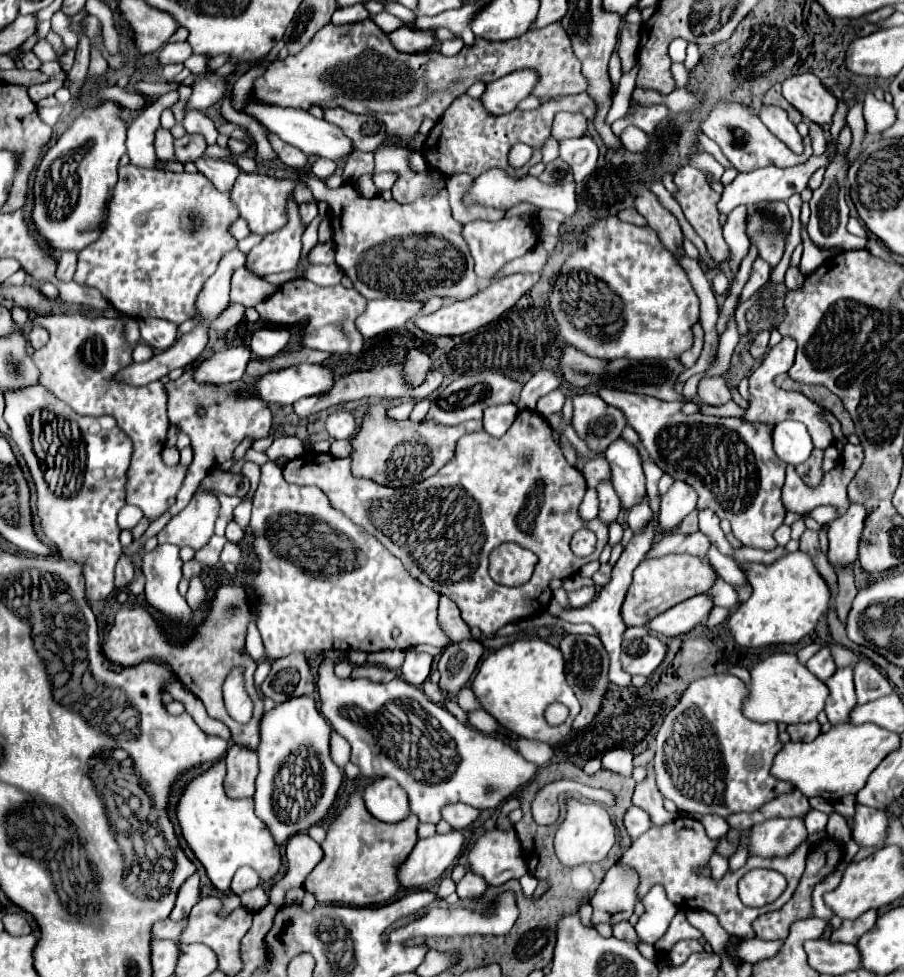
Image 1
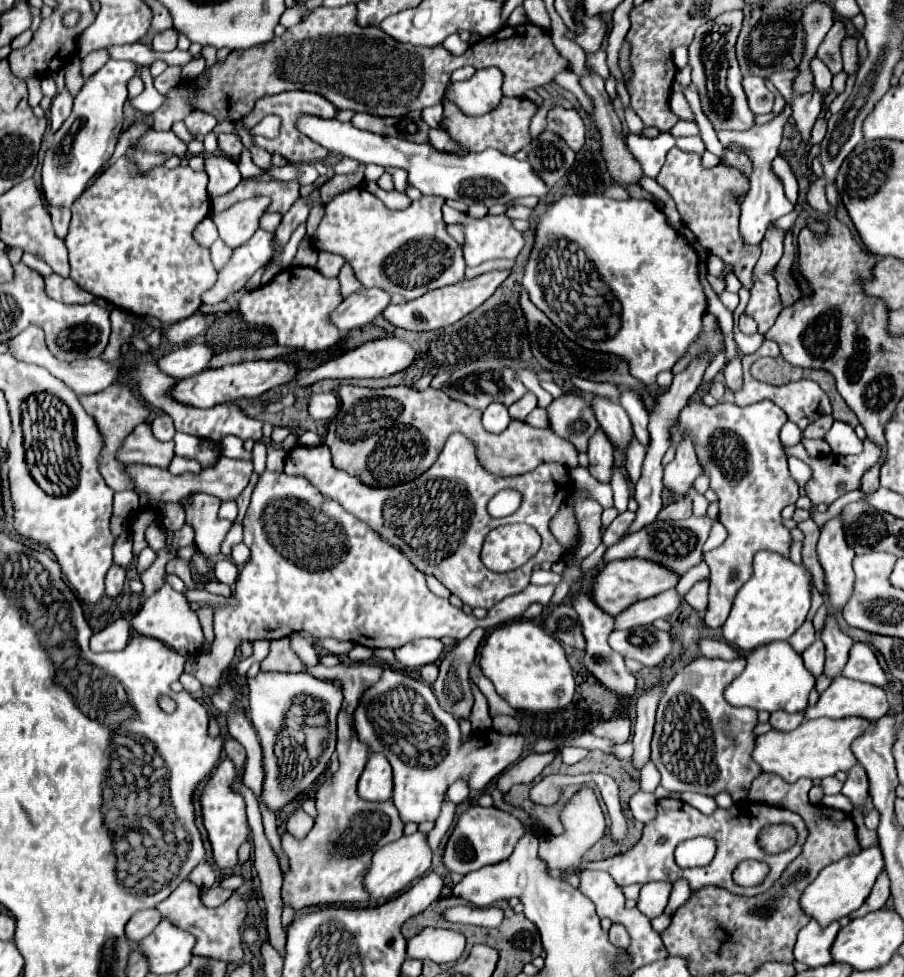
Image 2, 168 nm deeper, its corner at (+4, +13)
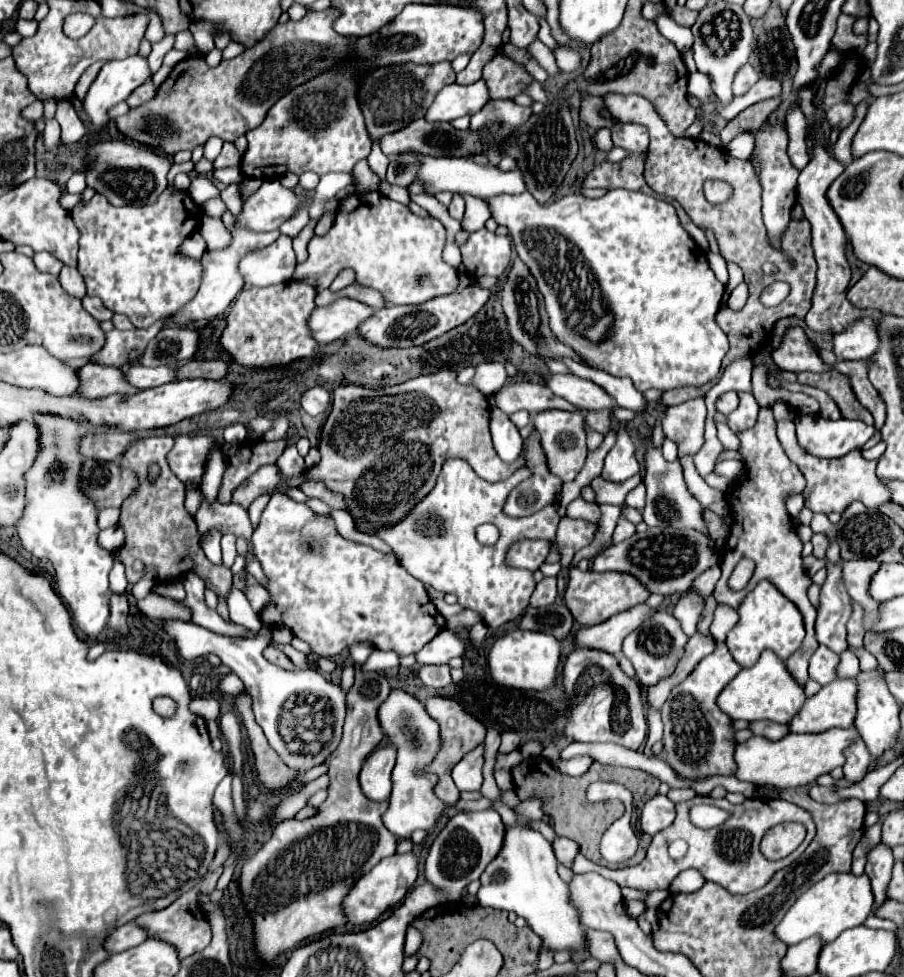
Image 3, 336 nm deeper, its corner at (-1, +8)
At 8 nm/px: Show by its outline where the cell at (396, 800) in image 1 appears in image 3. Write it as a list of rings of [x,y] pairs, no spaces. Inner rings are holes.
[[[392,745],[378,747],[368,755],[362,771],[360,771],[360,787],[362,793],[370,801],[386,801],[392,791],[392,769],[396,761],[396,751]]]

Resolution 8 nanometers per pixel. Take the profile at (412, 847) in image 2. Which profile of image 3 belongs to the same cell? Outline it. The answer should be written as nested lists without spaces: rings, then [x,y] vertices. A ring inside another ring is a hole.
[[[412,851],[402,853],[402,855],[396,853],[396,855],[390,855],[390,857],[382,859],[372,871],[368,871],[366,875],[362,875],[362,879],[358,879],[356,887],[344,899],[344,911],[348,915],[348,921],[352,925],[372,923],[382,913],[396,907],[404,899],[408,889],[416,883],[416,879],[418,879],[418,857]]]

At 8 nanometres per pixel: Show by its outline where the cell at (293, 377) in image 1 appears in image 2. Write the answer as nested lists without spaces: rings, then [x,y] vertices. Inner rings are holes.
[[[257,360],[257,362],[241,362],[241,364],[231,364],[231,366],[223,366],[223,368],[209,368],[203,370],[201,374],[195,374],[191,378],[179,380],[173,390],[169,390],[167,394],[185,404],[185,406],[195,406],[195,408],[213,408],[217,404],[229,404],[235,402],[239,398],[253,398],[259,396],[263,392],[267,392],[269,388],[281,386],[285,382],[289,382],[293,376],[297,374],[293,364],[285,364],[279,360]]]

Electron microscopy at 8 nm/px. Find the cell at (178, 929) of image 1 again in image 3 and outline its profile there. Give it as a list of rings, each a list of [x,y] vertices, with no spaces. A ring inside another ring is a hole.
[[[126,923],[118,929],[114,929],[108,939],[106,939],[106,949],[110,953],[120,953],[120,951],[126,951],[126,949],[132,949],[136,945],[140,945],[142,941],[146,941],[148,933],[144,927],[140,927],[138,923]]]

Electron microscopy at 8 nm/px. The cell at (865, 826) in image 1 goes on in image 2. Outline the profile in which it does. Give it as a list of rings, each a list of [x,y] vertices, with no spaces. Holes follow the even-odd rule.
[[[855,764],[847,772],[847,780],[843,782],[843,790],[841,792],[845,796],[849,796],[855,806],[861,806],[865,802],[867,792],[869,792],[869,780],[865,778],[865,768],[861,768],[861,764]]]

